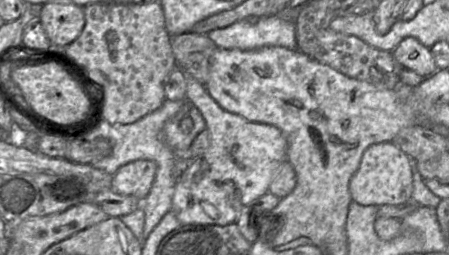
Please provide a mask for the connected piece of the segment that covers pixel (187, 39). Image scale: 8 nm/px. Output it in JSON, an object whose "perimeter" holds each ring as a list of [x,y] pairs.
{"perimeter":[[[185,32],[170,36],[175,66],[205,84],[209,73],[209,58],[218,48],[206,35]]]}

